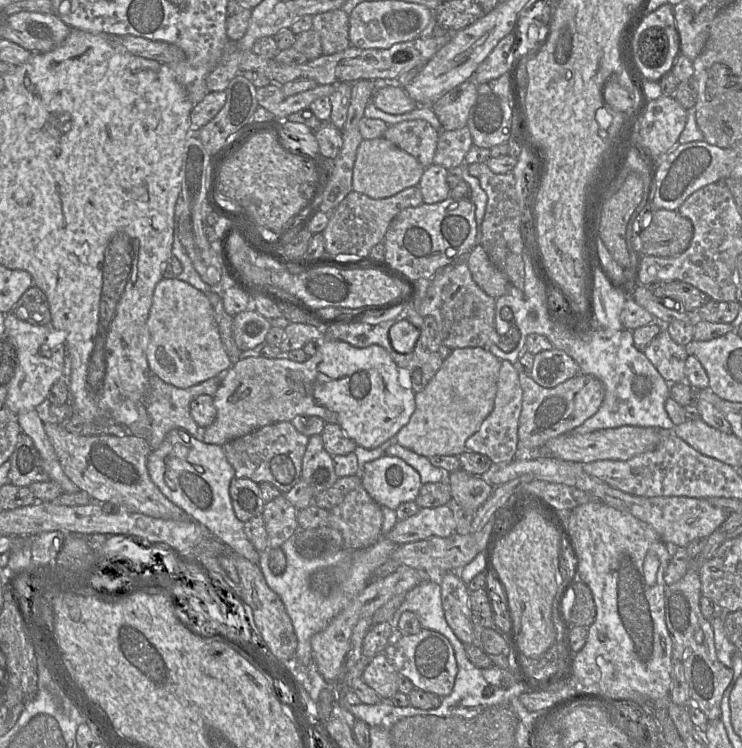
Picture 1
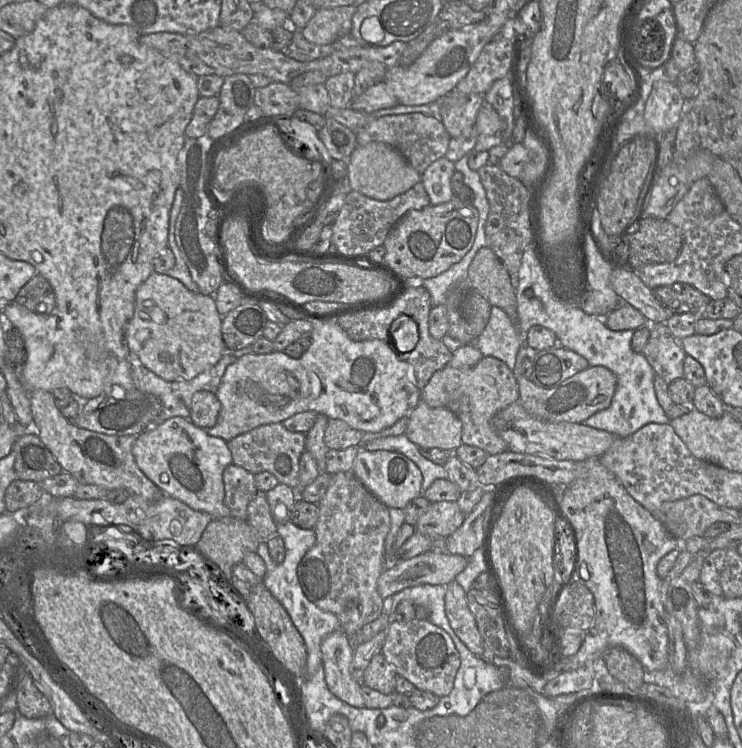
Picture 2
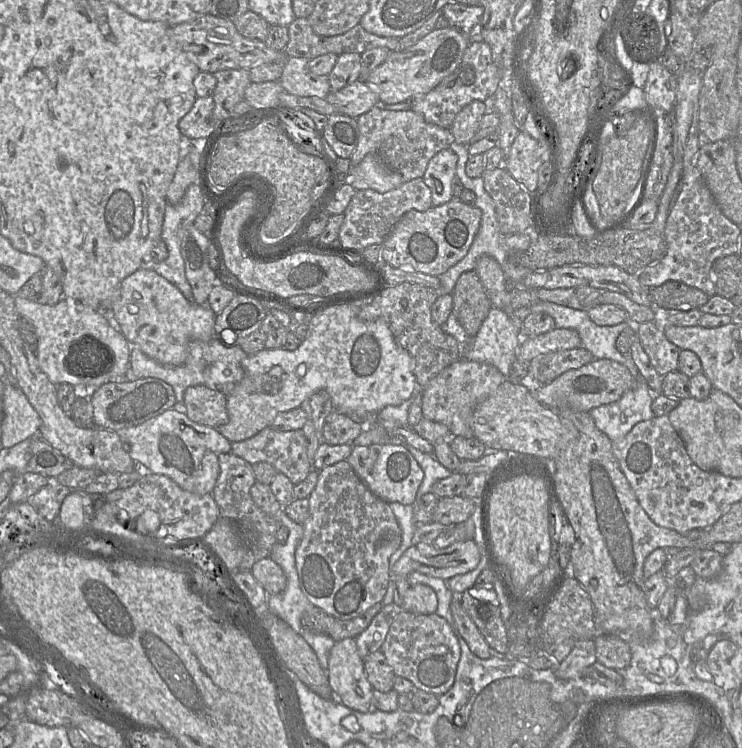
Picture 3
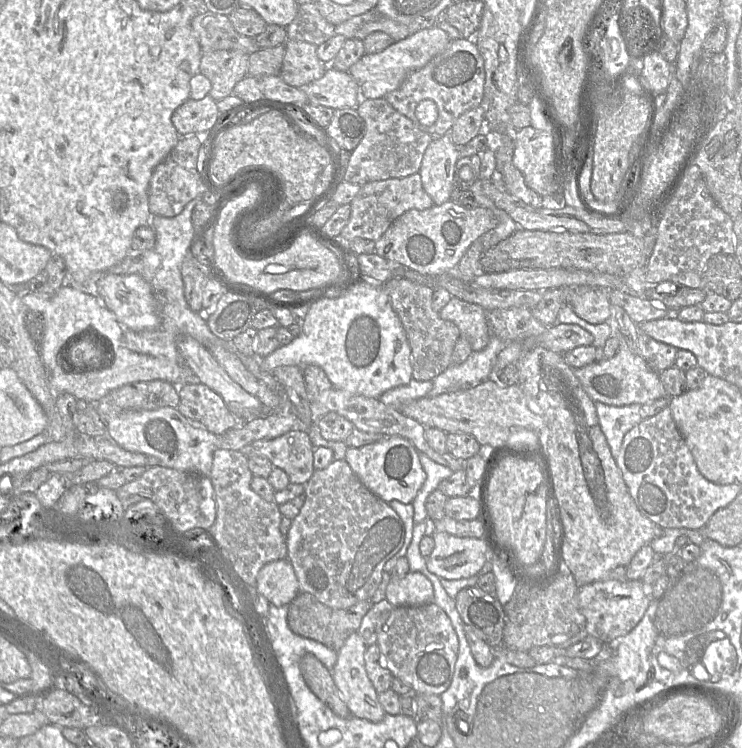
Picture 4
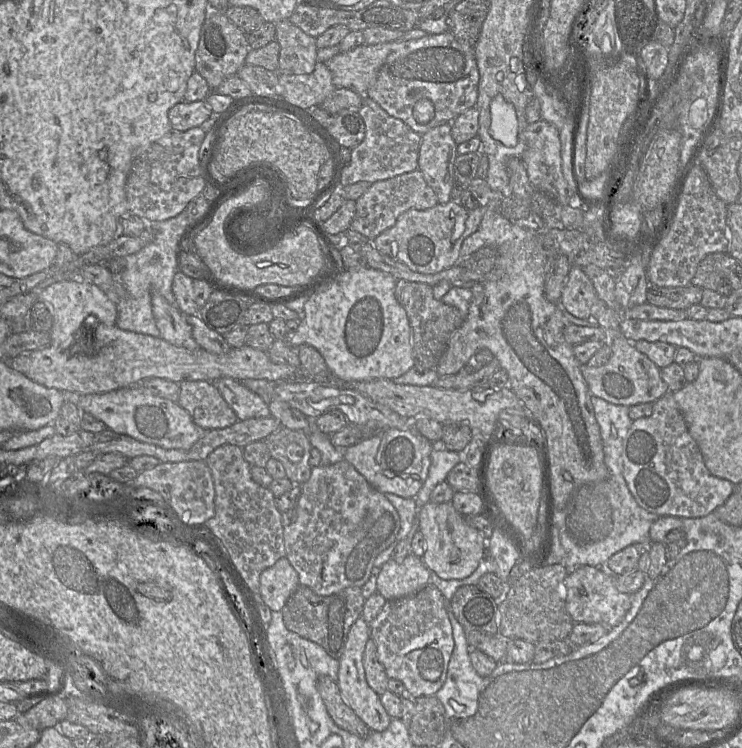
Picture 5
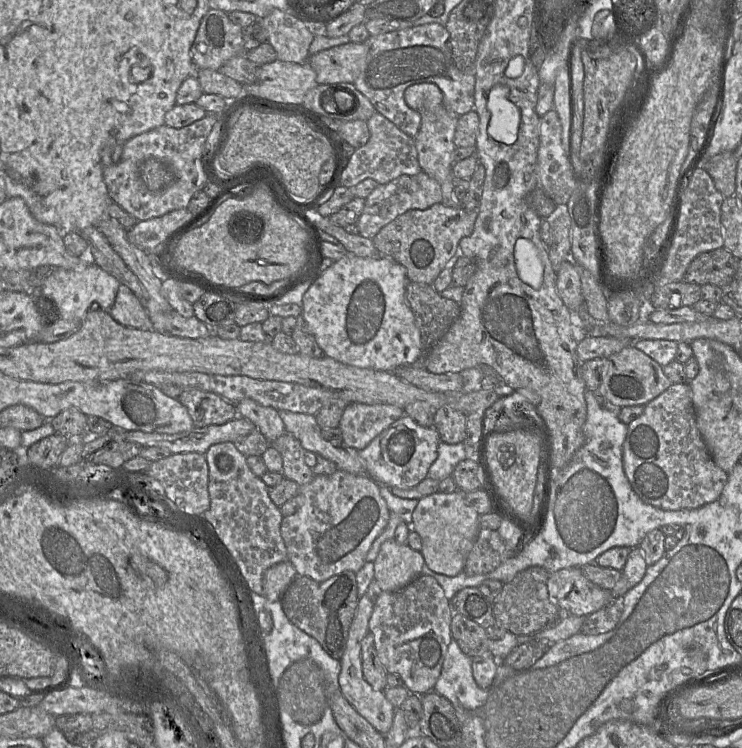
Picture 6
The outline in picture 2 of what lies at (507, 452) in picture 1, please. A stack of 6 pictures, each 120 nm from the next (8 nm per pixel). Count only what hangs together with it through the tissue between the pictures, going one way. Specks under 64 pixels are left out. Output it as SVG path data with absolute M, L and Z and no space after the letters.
M483 357L470 368L452 368L447 364L432 375L420 396L430 407L446 408L461 420L463 444L481 448L488 455L508 450L505 441L492 428L493 416L519 400L515 375L503 361Z

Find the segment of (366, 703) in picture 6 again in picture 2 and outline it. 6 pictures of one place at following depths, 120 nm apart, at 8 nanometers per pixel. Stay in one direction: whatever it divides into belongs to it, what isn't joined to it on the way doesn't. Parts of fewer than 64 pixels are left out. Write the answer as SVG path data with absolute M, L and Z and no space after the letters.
M338 628L327 635L321 642L322 665L325 681L328 689L338 699L355 708L364 708L365 702L361 693L361 682L356 681L350 673L350 665L353 660L354 643Z

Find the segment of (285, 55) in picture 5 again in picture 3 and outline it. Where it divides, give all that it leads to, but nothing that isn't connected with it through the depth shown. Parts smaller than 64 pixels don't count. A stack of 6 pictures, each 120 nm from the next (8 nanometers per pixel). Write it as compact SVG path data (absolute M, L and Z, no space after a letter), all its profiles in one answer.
M288 57L279 83L285 91L293 95L326 99L331 92L329 77L311 73L308 61L302 57Z

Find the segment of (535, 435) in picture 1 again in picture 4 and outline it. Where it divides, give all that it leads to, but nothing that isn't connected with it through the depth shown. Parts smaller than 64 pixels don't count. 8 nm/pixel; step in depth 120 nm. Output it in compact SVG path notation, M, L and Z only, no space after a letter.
M610 317L606 322L611 327L611 337L619 339L619 349L616 355L610 359L598 359L589 365L574 369L576 377L587 394L594 402L598 401L614 406L634 403L644 405L667 397L659 373L653 370L641 355L631 351L615 317Z

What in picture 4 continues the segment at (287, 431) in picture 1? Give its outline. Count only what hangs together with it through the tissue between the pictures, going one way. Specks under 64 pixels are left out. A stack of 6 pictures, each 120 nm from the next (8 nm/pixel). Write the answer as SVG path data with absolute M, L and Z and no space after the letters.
M292 429L272 439L261 439L240 449L247 458L261 456L269 459L274 467L285 471L290 483L305 484L315 471L314 446L307 431Z

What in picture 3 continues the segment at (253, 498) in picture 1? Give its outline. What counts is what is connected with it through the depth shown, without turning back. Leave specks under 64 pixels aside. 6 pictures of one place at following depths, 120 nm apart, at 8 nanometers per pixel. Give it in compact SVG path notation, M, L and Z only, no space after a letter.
M231 452L220 454L219 476L212 491L212 496L219 510L219 517L235 522L246 539L246 553L239 566L240 572L251 572L253 565L262 558L269 557L273 546L277 543L276 532L281 526L277 517L263 512L253 501L250 489L255 484L252 466L244 459Z

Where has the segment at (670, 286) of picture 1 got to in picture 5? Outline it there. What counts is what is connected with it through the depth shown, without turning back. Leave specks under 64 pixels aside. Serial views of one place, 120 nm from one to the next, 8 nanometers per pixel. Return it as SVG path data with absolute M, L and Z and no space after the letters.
M649 284L647 302L657 307L686 310L694 304L700 304L702 296L703 288L694 285L660 287Z

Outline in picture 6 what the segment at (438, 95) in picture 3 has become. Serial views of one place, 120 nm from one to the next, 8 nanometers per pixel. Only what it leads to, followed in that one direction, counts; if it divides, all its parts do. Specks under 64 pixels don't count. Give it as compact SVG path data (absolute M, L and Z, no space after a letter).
M430 23L430 24L415 26L412 28L399 29L399 30L395 30L392 32L379 34L376 36L370 35L368 40L364 43L367 43L367 45L369 47L369 52L368 52L367 57L365 59L362 70L361 70L360 74L358 75L358 77L353 82L353 84L365 97L367 97L369 99L369 101L375 107L377 112L379 112L381 115L386 117L389 121L391 121L393 124L395 124L401 131L403 131L408 136L414 138L417 135L420 125L421 125L420 114L417 111L411 109L406 104L406 102L404 100L404 92L405 92L406 88L413 85L413 84L418 84L418 83L434 83L434 84L436 84L443 93L443 104L444 104L444 107L446 108L446 110L448 111L448 113L450 114L450 116L460 117L460 116L470 112L471 110L473 110L474 101L475 101L474 91L475 91L475 81L476 81L475 74L474 74L474 67L473 67L472 71L461 71L456 67L455 62L452 57L452 52L450 50L449 32L447 31L447 29L444 26L437 24L437 23Z

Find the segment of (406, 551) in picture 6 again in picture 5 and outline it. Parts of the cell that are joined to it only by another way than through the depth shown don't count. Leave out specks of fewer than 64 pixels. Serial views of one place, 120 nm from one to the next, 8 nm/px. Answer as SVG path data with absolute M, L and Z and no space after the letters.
M412 553L402 562L391 558L383 564L377 577L377 591L386 600L392 600L412 595L429 583L429 570L422 557Z

